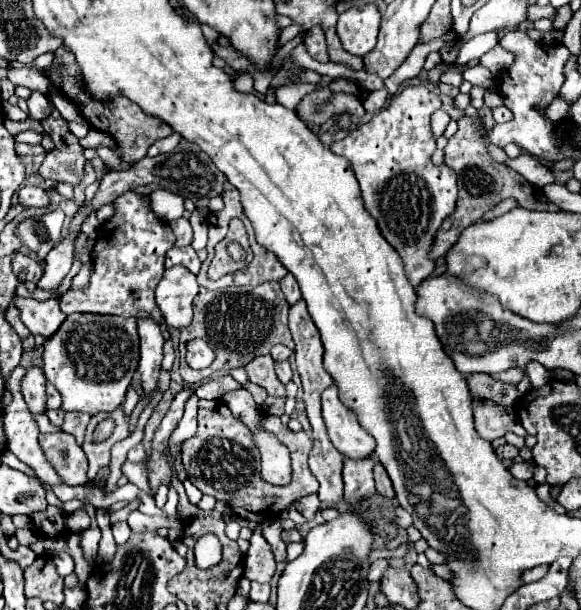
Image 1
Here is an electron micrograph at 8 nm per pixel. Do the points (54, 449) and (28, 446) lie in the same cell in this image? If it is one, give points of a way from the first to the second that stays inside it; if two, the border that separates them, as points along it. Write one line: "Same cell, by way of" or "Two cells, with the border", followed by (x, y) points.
Two cells, with the border (39, 433), (39, 443), (41, 449), (44, 451), (45, 457), (54, 465), (56, 472), (60, 474), (60, 476), (64, 479), (65, 485)

